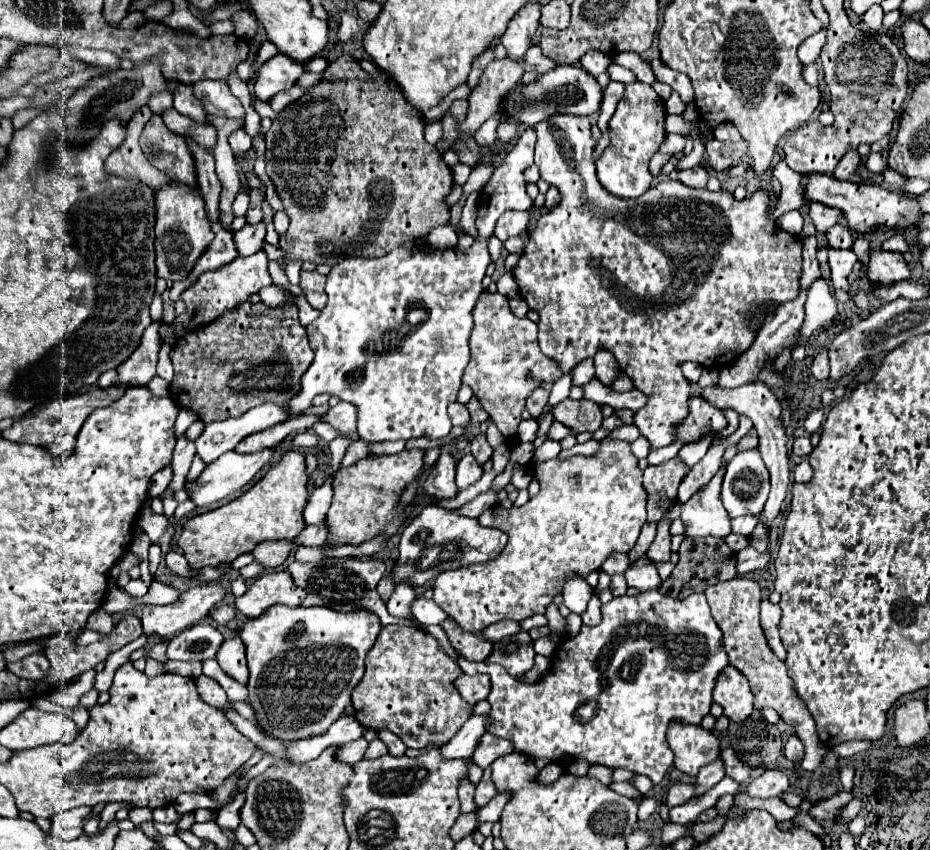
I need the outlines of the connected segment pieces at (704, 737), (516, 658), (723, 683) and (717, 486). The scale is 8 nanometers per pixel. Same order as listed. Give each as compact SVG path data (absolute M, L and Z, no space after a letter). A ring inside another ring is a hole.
M675 722L669 726L667 740L675 752L675 768L689 776L697 776L699 768L711 764L721 754L719 738L701 726Z
M519 632L515 636L507 636L495 642L495 648L487 662L501 664L511 676L523 676L527 670L533 668L533 644L527 632Z
M727 666L717 678L713 700L735 724L741 724L753 712L753 694L749 690L749 684L733 666Z
M719 468L717 474L701 490L697 490L687 502L681 504L681 520L689 538L725 538L727 534L731 534L731 518L721 502L723 474L725 468Z

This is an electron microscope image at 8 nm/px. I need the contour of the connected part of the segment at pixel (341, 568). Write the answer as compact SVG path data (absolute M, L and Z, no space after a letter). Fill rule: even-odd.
M323 558L319 562L301 564L291 562L287 572L293 578L293 584L307 592L307 598L301 606L327 606L337 612L355 612L369 610L375 612L381 620L381 626L387 624L403 624L403 620L395 620L381 602L377 594L377 584L385 576L385 564L381 560L359 560L359 558Z

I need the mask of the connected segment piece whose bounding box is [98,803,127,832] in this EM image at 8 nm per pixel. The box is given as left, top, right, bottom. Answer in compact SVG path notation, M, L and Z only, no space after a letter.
M113 803L113 804L108 804L100 813L100 823L99 823L99 828L98 832L102 832L110 823L111 821L116 819L116 812L122 808L126 808L127 805L123 803Z

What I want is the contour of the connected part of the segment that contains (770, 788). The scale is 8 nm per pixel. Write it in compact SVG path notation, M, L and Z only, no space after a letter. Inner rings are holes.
M766 770L747 786L749 796L757 798L773 798L789 788L789 780L781 770Z

